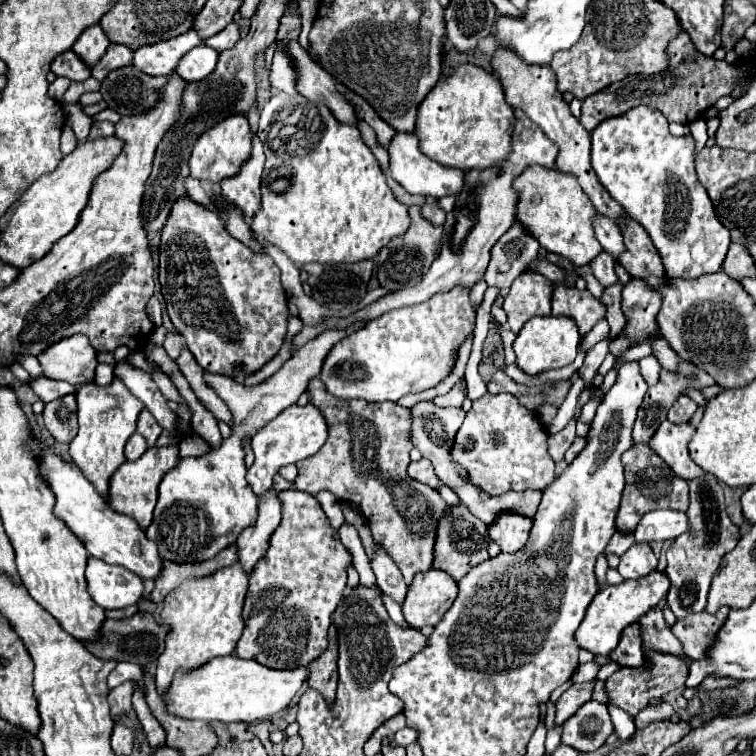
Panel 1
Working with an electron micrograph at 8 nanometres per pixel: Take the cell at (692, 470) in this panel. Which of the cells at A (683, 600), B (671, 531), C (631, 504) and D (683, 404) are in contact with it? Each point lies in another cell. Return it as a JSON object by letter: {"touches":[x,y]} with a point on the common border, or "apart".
{"A":{"touches":[695,478]},"B":"apart","C":{"touches":[667,463]},"D":{"touches":[677,423]}}

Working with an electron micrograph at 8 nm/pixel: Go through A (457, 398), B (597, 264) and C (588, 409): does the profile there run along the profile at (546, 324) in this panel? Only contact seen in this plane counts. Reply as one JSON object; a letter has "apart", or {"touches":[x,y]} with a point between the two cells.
{"A":"apart","B":"apart","C":"apart"}

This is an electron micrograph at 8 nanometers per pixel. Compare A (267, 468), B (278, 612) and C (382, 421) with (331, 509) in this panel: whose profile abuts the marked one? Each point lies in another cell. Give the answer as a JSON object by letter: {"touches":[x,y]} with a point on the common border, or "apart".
{"A":"apart","B":{"touches":[325,514]},"C":{"touches":[328,490]}}

